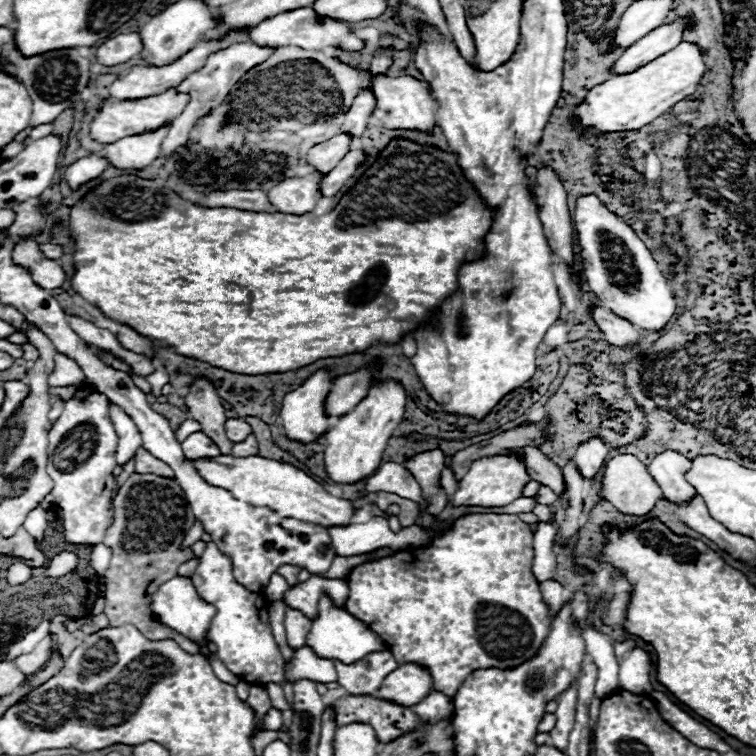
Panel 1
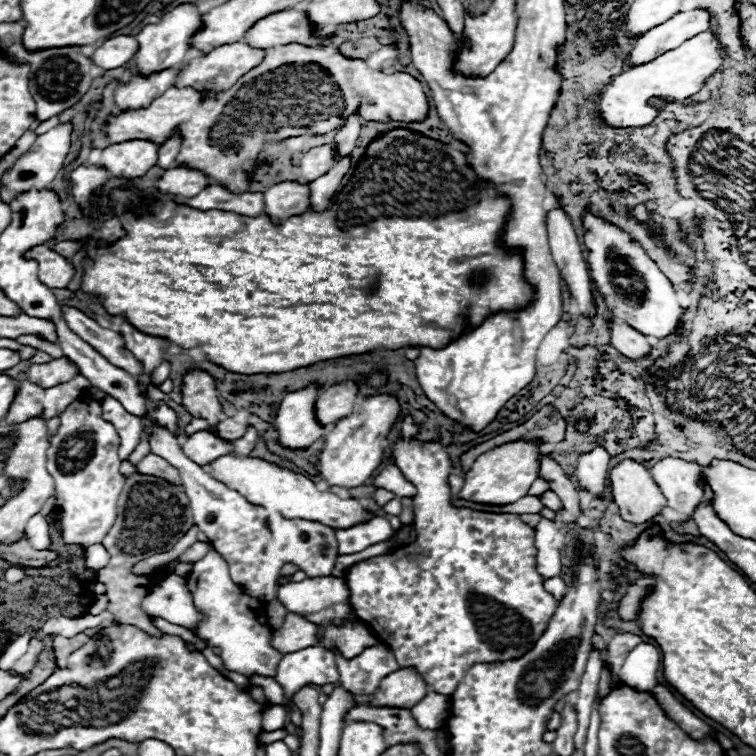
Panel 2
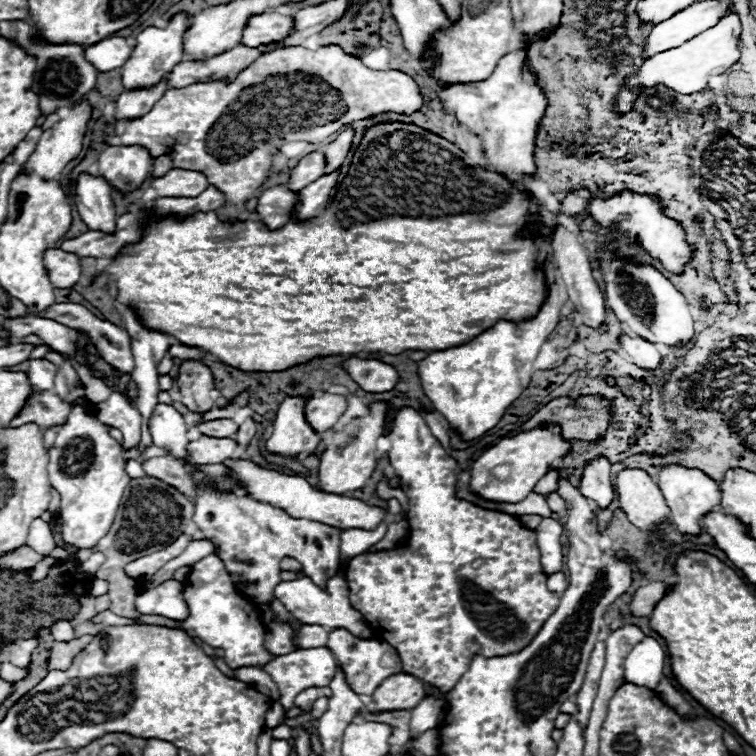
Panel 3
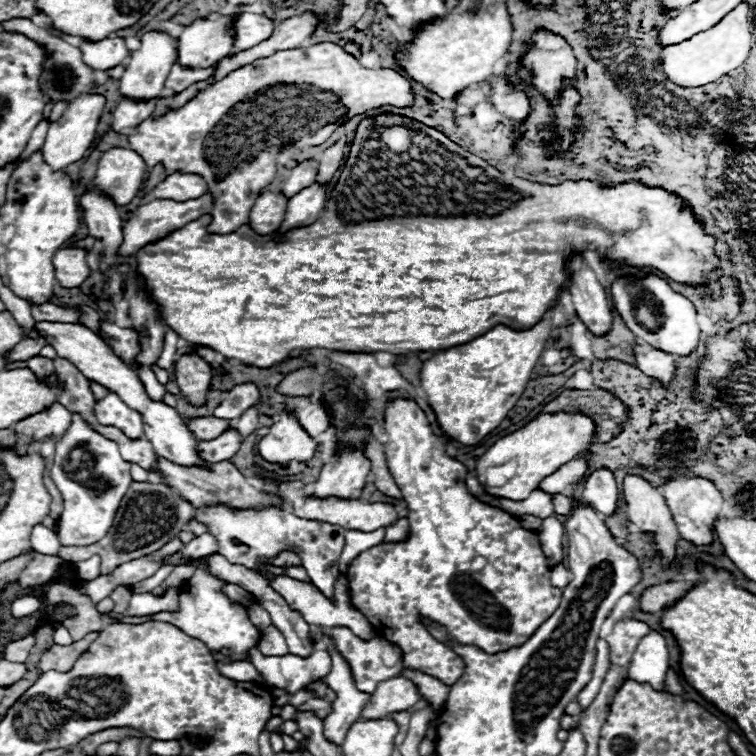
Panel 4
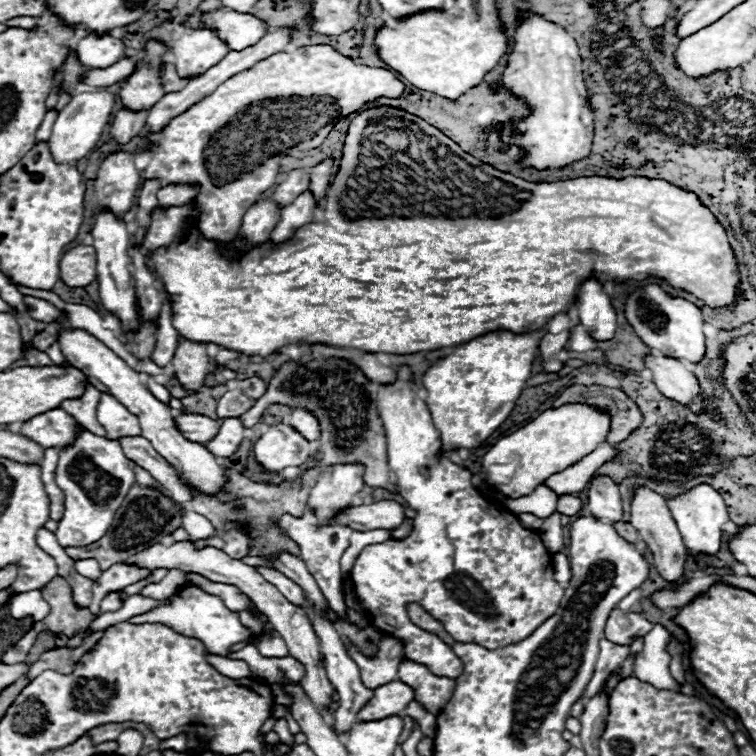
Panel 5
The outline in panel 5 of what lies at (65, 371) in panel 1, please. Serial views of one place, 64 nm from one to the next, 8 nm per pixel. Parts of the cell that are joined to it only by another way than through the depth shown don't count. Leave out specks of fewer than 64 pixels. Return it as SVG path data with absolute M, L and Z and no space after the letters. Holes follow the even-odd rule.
M28 350L28 352L24 354L24 358L28 360L28 366L32 366L32 368L52 366L52 364L54 364L48 356L44 356L44 352L38 352L38 350Z

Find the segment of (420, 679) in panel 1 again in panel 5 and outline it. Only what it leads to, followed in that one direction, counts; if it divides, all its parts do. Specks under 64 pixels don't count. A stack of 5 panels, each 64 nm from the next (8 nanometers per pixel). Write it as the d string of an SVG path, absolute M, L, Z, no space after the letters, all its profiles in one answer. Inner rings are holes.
M402 680L388 682L388 684L374 690L372 700L362 708L362 712L358 714L358 720L368 722L368 720L382 720L388 716L396 716L414 698L416 696L414 696L412 688L408 688L408 684L404 684Z

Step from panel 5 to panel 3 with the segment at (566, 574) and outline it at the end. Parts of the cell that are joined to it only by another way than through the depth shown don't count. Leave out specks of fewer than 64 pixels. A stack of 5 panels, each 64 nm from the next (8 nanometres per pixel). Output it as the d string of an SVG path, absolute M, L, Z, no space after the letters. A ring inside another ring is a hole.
M556 572L556 574L548 576L548 588L556 594L562 594L568 588L568 578L564 576L564 572Z

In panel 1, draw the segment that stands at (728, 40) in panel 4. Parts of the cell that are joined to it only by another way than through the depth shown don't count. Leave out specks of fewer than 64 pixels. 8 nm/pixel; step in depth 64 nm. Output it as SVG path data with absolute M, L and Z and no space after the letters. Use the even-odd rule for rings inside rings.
M680 42L676 48L658 56L656 60L648 62L646 66L642 66L634 72L628 72L628 74L622 74L622 76L612 76L604 84L592 88L586 94L584 102L578 104L572 112L574 124L578 130L594 128L596 134L642 128L644 124L652 122L662 112L666 112L670 106L674 106L678 100L692 94L696 90L698 80L702 78L704 70L706 70L706 66L702 62L702 54L700 54L698 46Z

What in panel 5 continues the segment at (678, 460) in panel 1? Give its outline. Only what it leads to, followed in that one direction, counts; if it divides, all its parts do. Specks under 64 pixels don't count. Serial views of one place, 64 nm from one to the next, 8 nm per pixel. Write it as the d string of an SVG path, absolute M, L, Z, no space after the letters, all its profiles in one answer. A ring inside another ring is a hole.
M696 484L684 494L678 494L676 498L668 500L668 508L678 524L678 530L684 538L684 544L692 552L704 552L704 554L716 554L720 548L720 538L724 534L724 526L728 522L728 512L724 498L720 492L716 492L710 484Z

